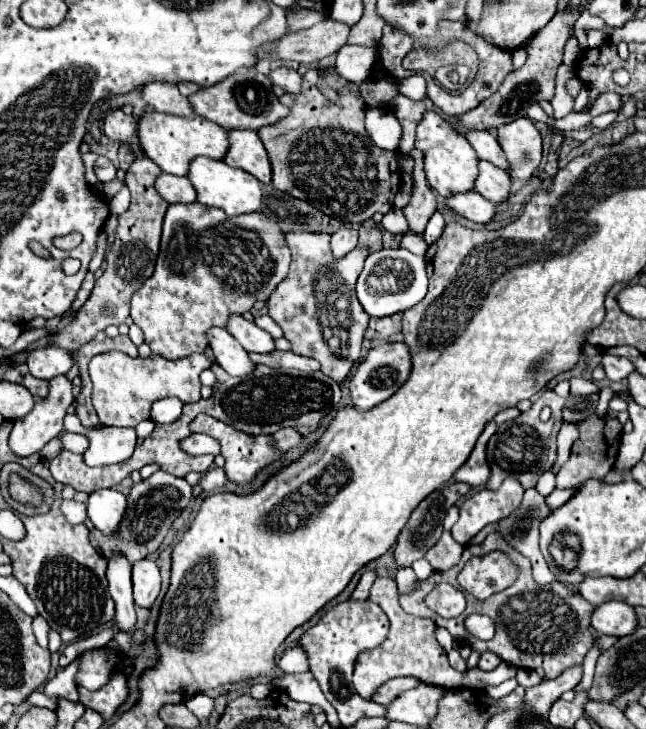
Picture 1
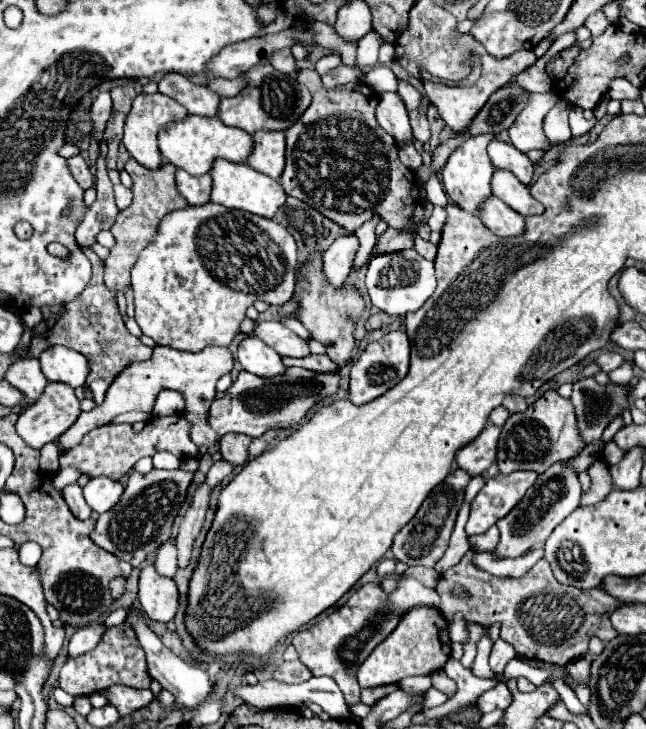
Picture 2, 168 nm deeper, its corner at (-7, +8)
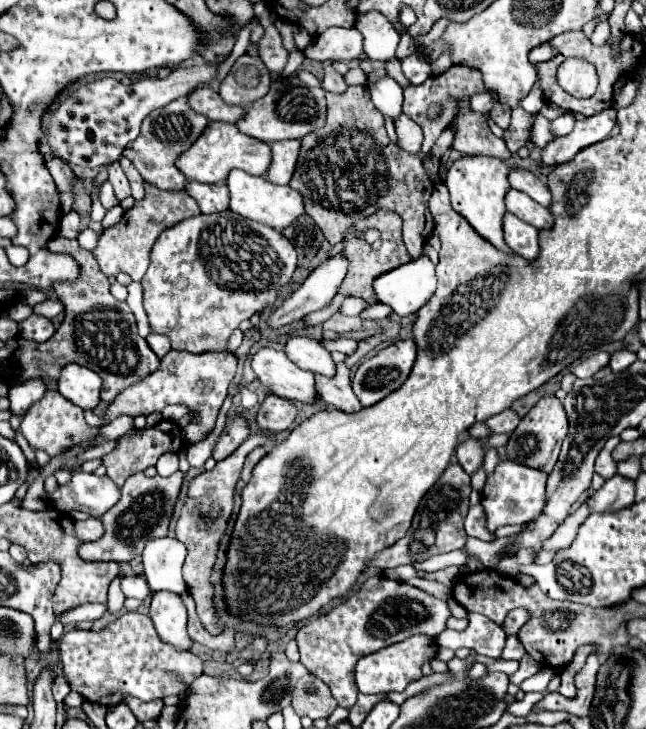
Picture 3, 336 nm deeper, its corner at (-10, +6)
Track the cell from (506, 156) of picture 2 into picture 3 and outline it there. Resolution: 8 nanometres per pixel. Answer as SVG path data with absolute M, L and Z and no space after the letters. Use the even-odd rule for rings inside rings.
M514 166L508 172L508 182L510 182L512 188L528 194L538 204L550 206L550 200L552 200L550 198L550 190L548 190L548 186L534 172L530 172L526 168L520 168L520 166Z

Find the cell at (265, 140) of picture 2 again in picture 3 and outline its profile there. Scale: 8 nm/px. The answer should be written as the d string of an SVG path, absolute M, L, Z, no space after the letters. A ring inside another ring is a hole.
M278 140L272 144L272 164L266 172L274 184L288 184L298 160L300 140Z

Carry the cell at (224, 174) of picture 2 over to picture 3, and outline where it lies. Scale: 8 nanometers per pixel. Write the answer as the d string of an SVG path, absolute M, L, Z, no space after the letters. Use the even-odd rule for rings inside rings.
M232 170L228 174L226 184L230 188L230 210L232 212L242 214L244 218L262 222L266 226L272 226L278 232L282 232L290 222L294 222L300 214L304 214L302 194L298 194L290 186L276 186L264 176L250 176L244 170Z

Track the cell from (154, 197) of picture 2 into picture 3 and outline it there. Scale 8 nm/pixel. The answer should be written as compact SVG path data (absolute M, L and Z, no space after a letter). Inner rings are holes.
M148 182L144 184L144 188L146 188L146 196L142 200L134 202L134 206L124 212L122 220L116 226L106 228L100 234L98 246L92 252L100 264L100 270L106 276L118 276L120 272L126 272L132 278L142 278L142 274L146 272L146 266L148 266L150 246L154 244L154 238L158 238L158 234L166 226L172 226L174 222L180 222L182 218L200 214L198 204L186 192L158 190L156 186L152 186Z

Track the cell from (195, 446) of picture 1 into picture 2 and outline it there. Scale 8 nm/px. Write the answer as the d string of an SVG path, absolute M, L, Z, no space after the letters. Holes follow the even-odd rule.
M155 346L153 356L145 362L135 362L129 368L125 368L115 382L111 384L111 388L107 390L105 402L95 406L91 412L81 412L79 420L69 428L69 432L65 432L57 444L61 444L63 448L75 448L81 438L103 426L109 424L115 416L129 412L129 410L141 410L141 412L152 412L155 404L155 398L161 390L177 390L185 399L185 410L183 416L191 422L191 440L201 446L213 446L219 436L211 430L211 426L207 423L208 411L211 403L215 399L217 390L215 384L223 374L229 374L233 370L233 354L229 348L223 346L211 346L205 348L201 352L181 352L181 350L173 350L169 346Z

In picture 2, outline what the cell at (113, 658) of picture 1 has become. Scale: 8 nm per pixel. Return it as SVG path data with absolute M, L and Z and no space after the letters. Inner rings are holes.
M129 622L111 626L95 650L75 656L75 658L67 656L67 662L63 664L61 674L59 674L59 688L69 692L71 696L91 696L115 684L123 684L129 688L149 688L151 686L145 652L135 636L135 628Z

